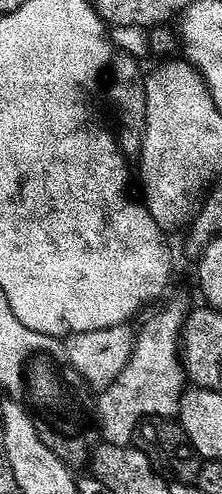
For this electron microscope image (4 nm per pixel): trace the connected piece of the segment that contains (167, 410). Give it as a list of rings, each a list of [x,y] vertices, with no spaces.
[[[169,302],[154,318],[136,331],[133,355],[127,360],[123,372],[97,398],[97,422],[101,425],[101,438],[116,446],[128,447],[133,442],[133,431],[146,416],[167,418],[178,413],[181,396],[187,386],[185,368],[179,353],[181,329],[185,327],[187,306]]]

